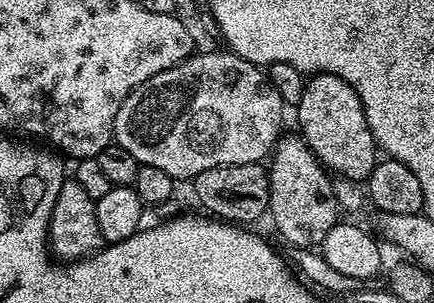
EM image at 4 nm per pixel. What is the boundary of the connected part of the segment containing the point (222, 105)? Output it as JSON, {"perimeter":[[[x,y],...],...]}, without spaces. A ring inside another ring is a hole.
{"perimeter":[[[221,50],[222,52],[202,52],[191,54],[186,57],[180,64],[174,64],[168,70],[164,70],[160,74],[156,74],[152,78],[148,78],[148,82],[144,82],[136,90],[132,90],[132,94],[128,94],[128,98],[120,106],[120,110],[116,114],[116,122],[114,123],[113,139],[124,150],[128,150],[128,154],[132,154],[132,158],[136,158],[139,165],[151,164],[156,166],[156,170],[164,170],[164,174],[174,177],[175,181],[189,181],[191,178],[204,174],[204,170],[212,170],[216,166],[224,166],[225,164],[257,164],[265,161],[271,155],[272,149],[280,139],[282,128],[282,96],[278,93],[278,88],[265,76],[263,69],[257,64],[250,64],[243,56],[235,56],[229,50]]]}

